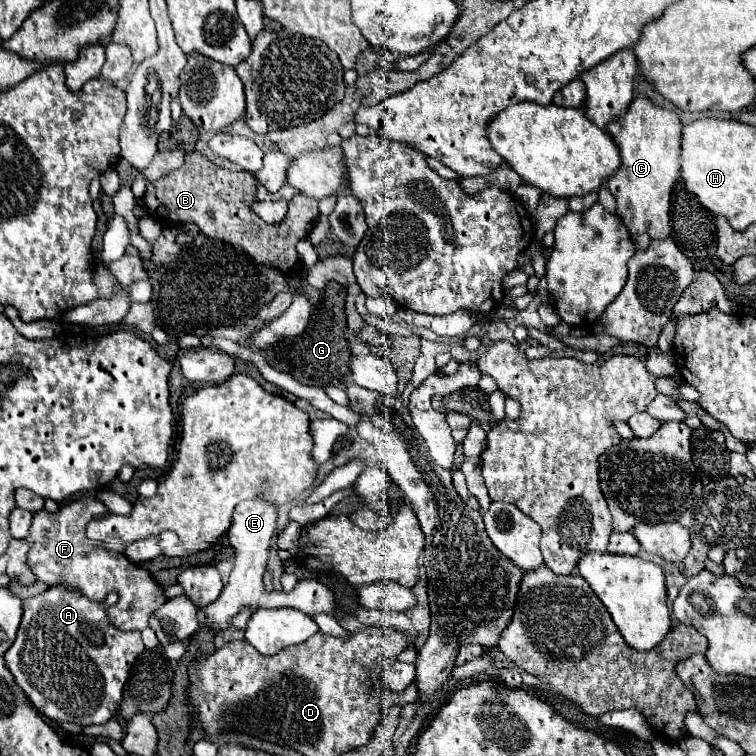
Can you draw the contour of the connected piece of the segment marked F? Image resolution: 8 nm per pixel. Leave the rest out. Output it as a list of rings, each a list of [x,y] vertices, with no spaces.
[[[85,497],[61,507],[57,513],[37,511],[33,513],[31,533],[27,541],[31,543],[29,567],[35,573],[37,581],[45,585],[63,585],[67,589],[77,589],[83,595],[89,595],[93,601],[103,601],[107,593],[117,591],[119,603],[113,605],[107,613],[117,627],[127,631],[141,631],[147,627],[147,619],[157,611],[167,597],[163,595],[157,581],[141,565],[131,563],[123,553],[111,553],[99,543],[91,543],[85,535],[85,525],[91,519],[107,515],[109,509],[95,497]]]

